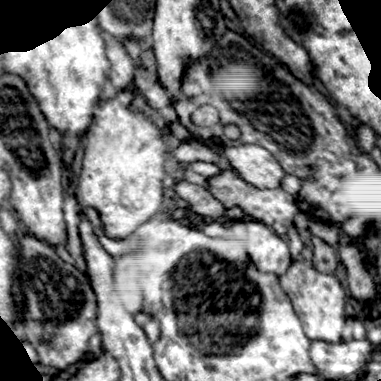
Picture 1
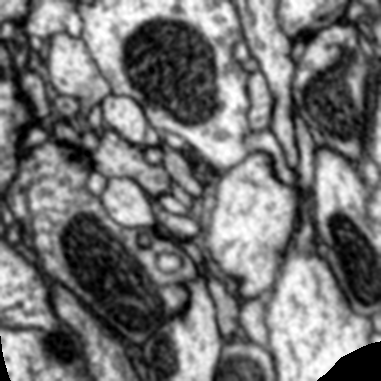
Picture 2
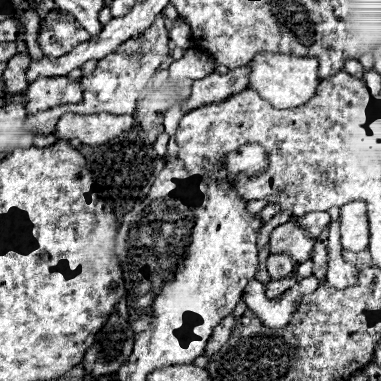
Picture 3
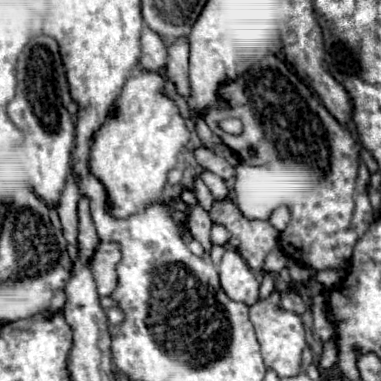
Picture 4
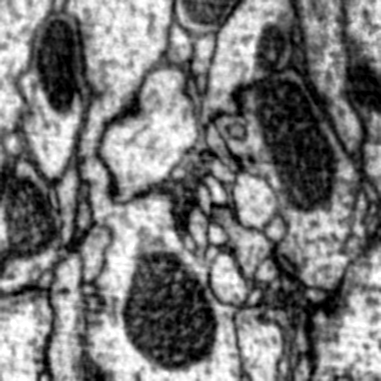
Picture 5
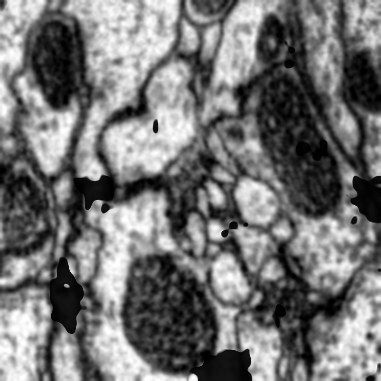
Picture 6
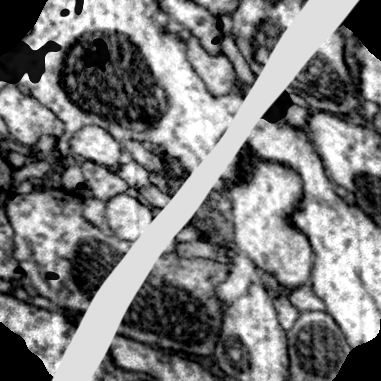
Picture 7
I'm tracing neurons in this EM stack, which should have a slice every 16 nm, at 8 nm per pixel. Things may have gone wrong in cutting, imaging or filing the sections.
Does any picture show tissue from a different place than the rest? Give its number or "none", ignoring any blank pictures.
3

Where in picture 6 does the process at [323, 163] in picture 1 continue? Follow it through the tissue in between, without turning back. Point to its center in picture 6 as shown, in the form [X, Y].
[283, 141]

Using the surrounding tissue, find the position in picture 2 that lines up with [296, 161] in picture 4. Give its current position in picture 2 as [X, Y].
[97, 238]

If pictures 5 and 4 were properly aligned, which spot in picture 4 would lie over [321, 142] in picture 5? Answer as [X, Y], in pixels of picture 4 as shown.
[315, 120]

